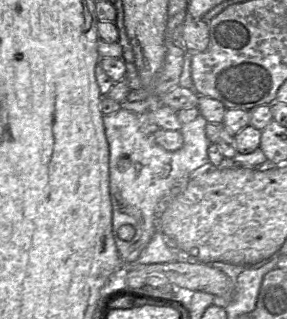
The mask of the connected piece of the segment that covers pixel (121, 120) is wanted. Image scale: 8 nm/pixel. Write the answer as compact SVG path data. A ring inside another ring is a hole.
M121 108L114 114L104 115L103 122L109 144L109 190L112 205L113 238L119 257L125 266L132 266L137 262L140 254L157 232L158 213L159 209L164 205L165 197L182 181L187 180L191 174L206 168L251 168L259 166L267 160L263 151L258 147L251 154L238 153L232 159L224 158L222 163L217 167L211 166L208 159L208 148L211 143L206 136L208 122L202 115L199 115L192 122L182 126L180 132L184 139L183 146L173 152L167 151L159 146L151 137L151 129L146 128L143 125L142 118L133 112ZM123 225L133 226L135 229L135 234L129 241L123 241L117 238L117 230Z

